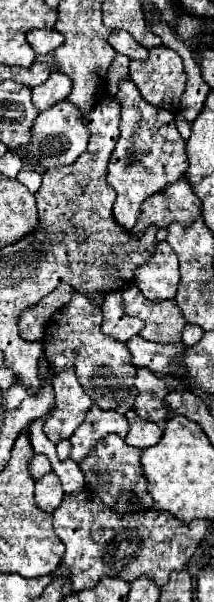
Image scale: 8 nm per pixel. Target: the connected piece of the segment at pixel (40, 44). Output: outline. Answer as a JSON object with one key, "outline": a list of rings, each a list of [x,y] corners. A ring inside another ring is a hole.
{"outline":[[[44,28],[44,30],[26,32],[26,40],[32,46],[32,50],[36,52],[36,56],[44,56],[44,54],[54,52],[64,42],[64,36],[54,28],[50,28],[50,30]]]}

